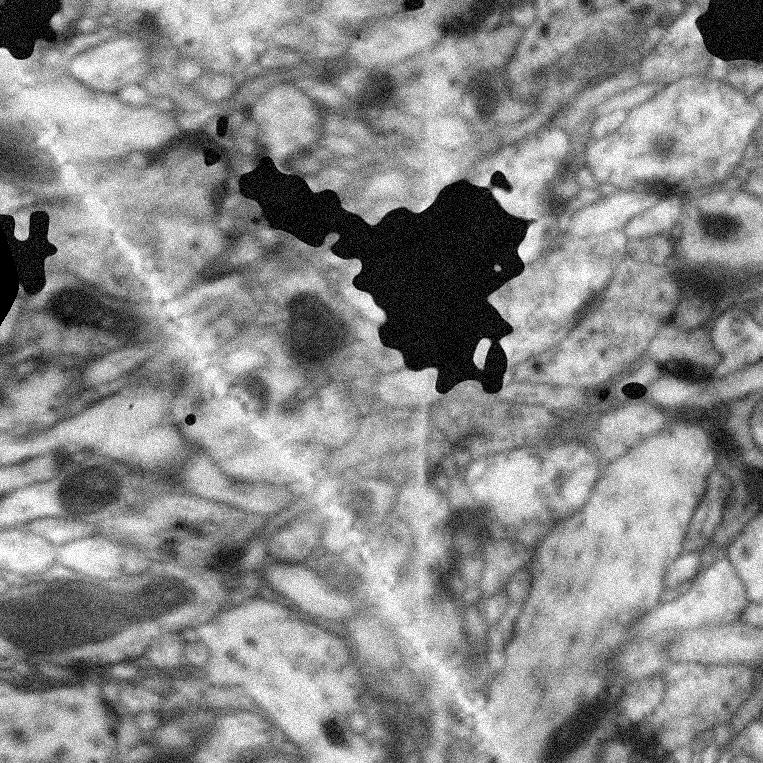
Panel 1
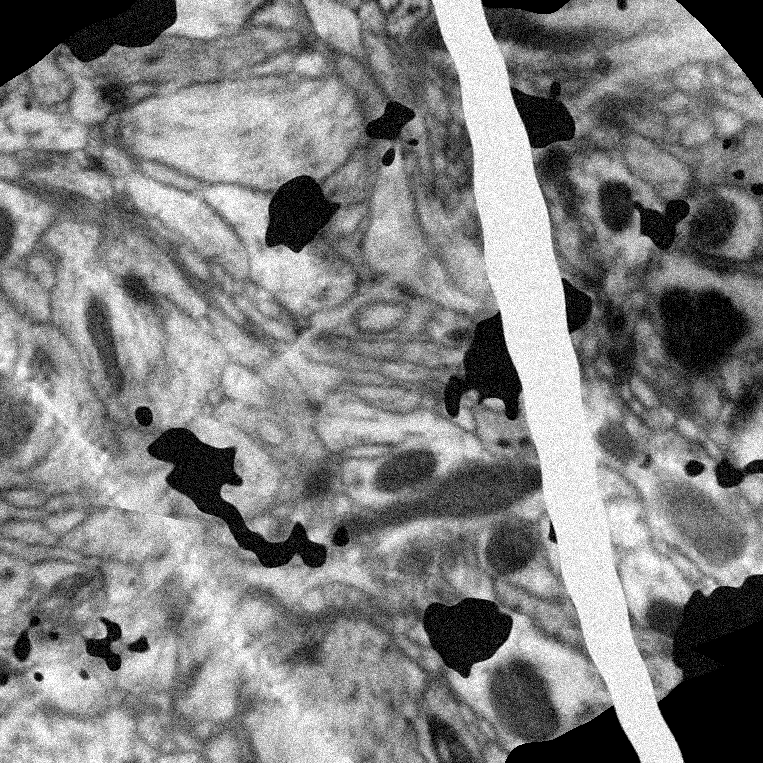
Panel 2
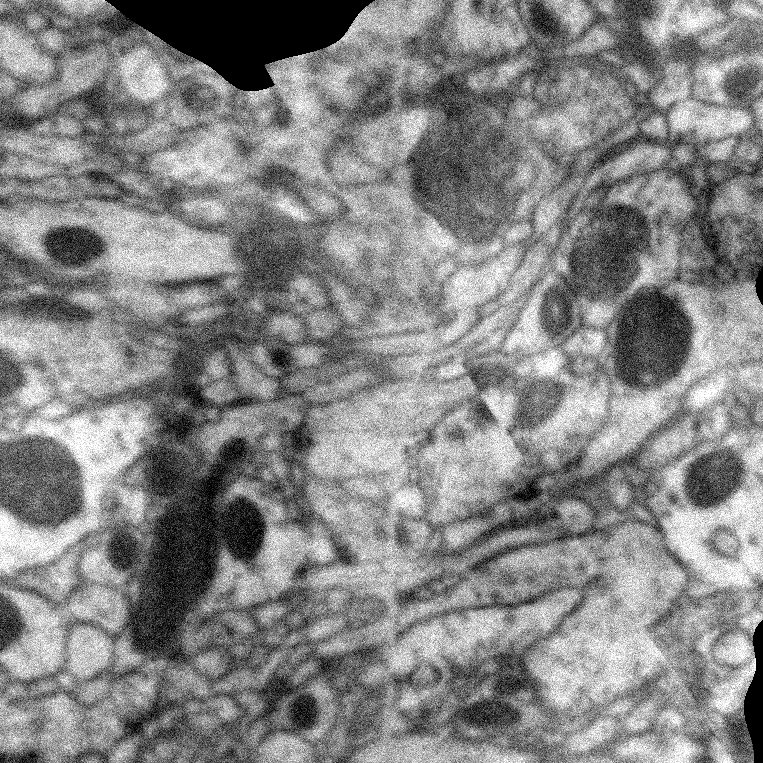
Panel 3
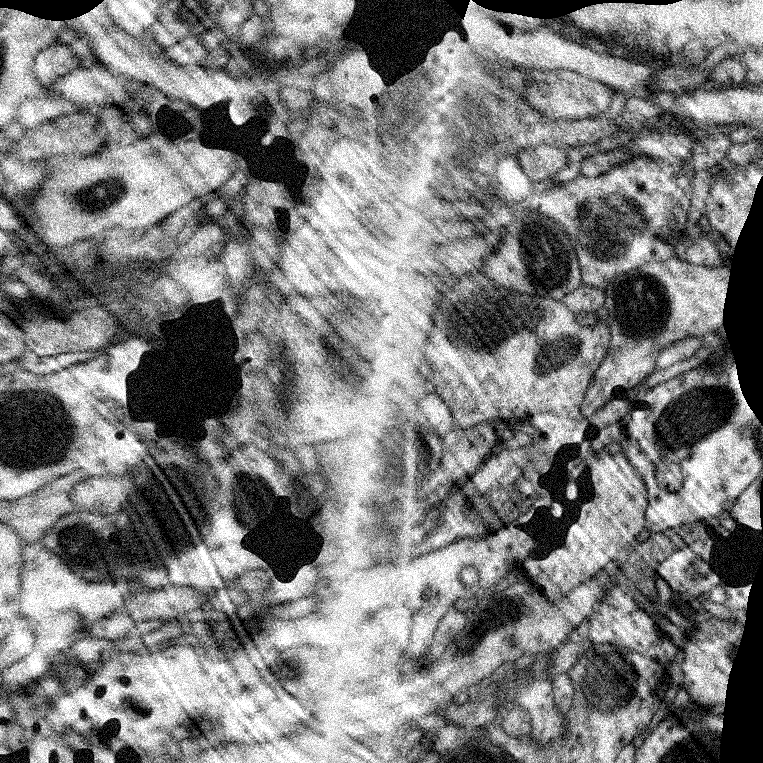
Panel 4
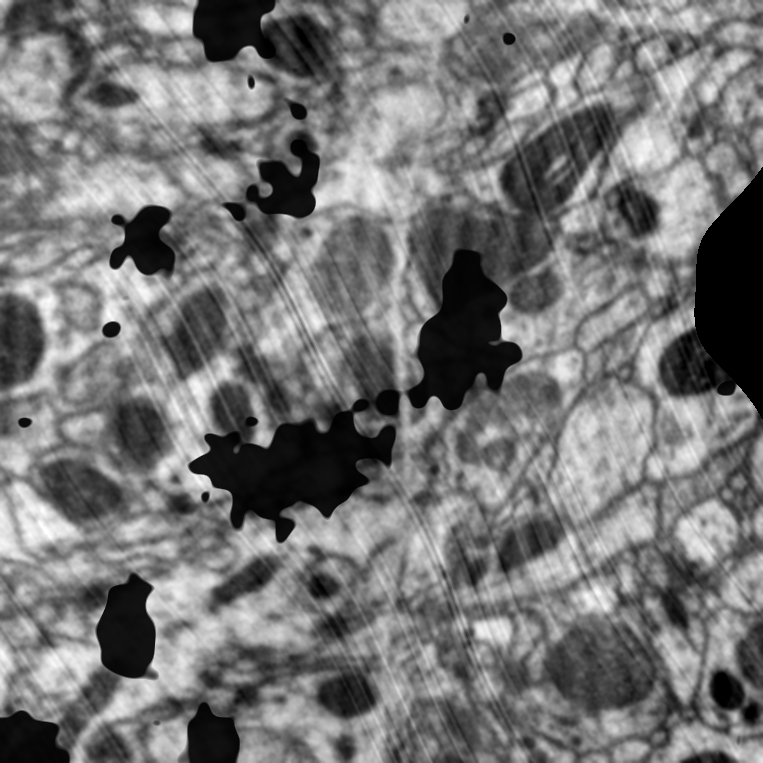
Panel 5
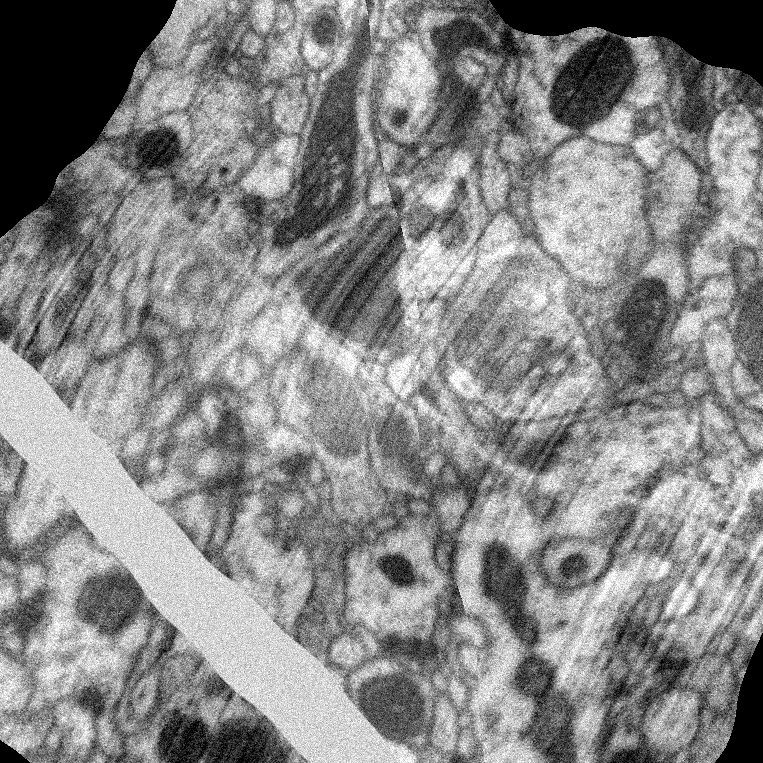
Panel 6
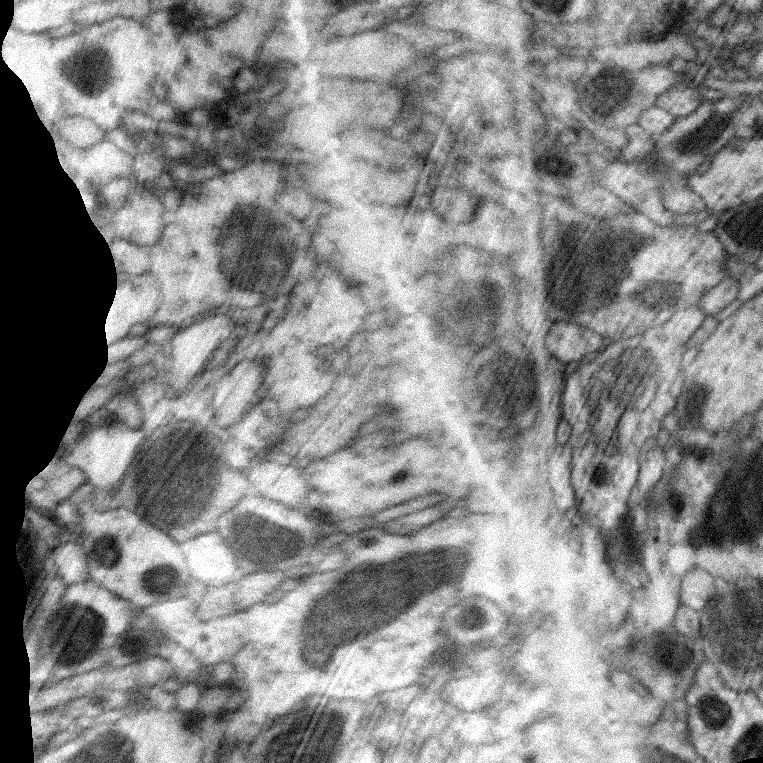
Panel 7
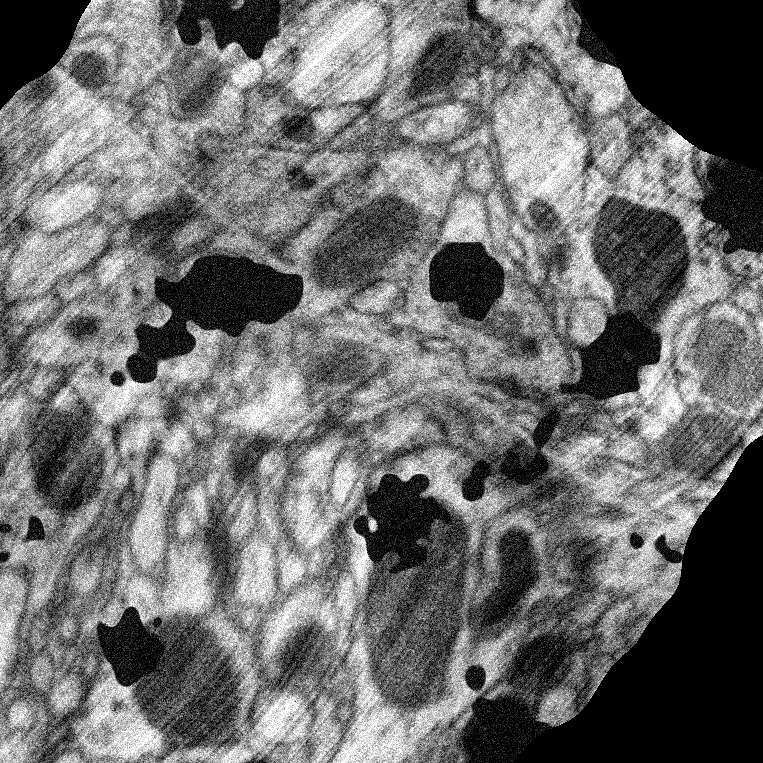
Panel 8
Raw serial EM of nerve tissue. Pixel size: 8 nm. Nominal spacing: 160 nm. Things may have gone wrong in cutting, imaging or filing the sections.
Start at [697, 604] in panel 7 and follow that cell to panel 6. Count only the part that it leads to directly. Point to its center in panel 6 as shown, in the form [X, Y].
[720, 353]

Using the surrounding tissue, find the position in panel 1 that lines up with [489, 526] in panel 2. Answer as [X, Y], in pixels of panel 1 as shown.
[129, 471]

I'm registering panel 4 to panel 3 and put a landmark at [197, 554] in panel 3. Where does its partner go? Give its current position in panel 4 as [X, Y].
[191, 506]

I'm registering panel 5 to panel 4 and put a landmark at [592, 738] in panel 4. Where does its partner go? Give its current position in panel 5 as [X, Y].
[589, 723]

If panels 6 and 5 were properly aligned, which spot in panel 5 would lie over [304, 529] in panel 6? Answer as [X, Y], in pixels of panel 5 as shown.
[199, 302]

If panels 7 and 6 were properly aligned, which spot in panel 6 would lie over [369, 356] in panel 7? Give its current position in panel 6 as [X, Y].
[302, 517]

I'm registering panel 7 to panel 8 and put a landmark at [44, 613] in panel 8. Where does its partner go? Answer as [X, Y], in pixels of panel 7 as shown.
[152, 337]

